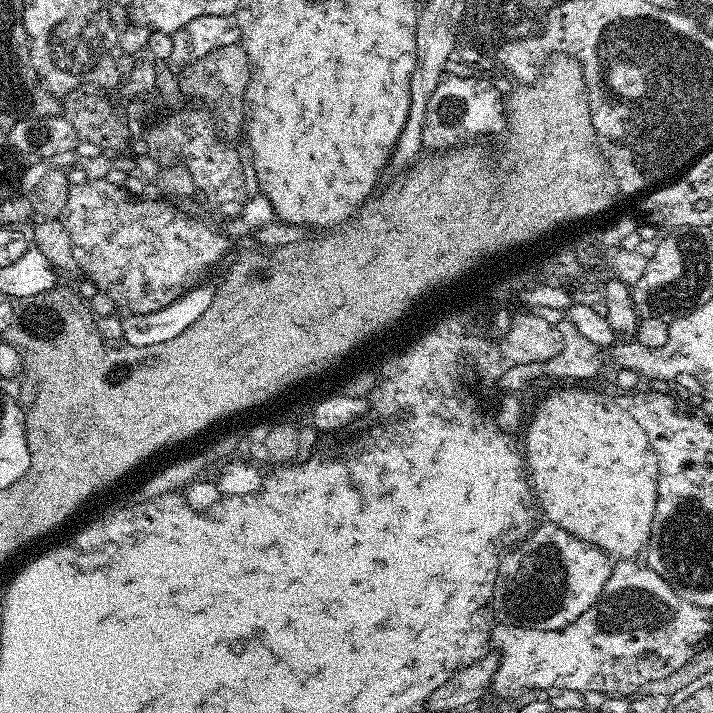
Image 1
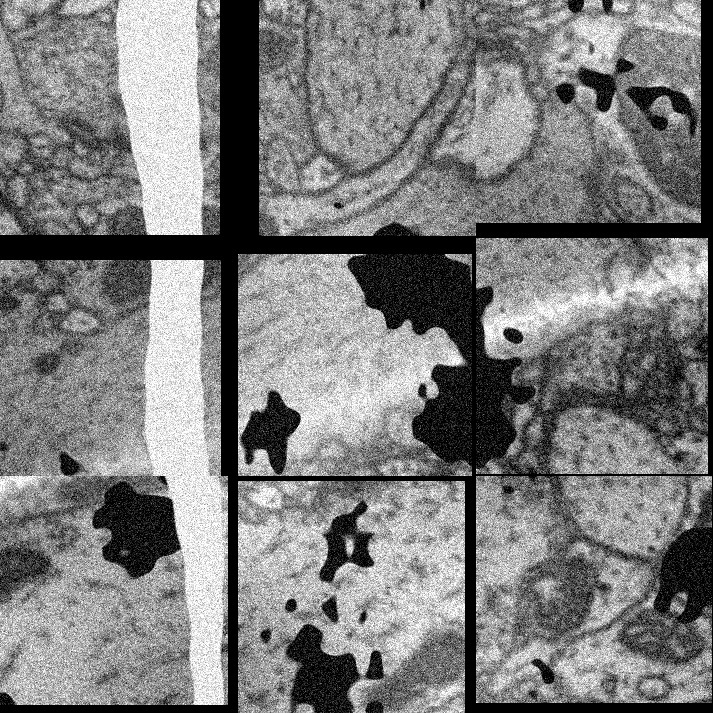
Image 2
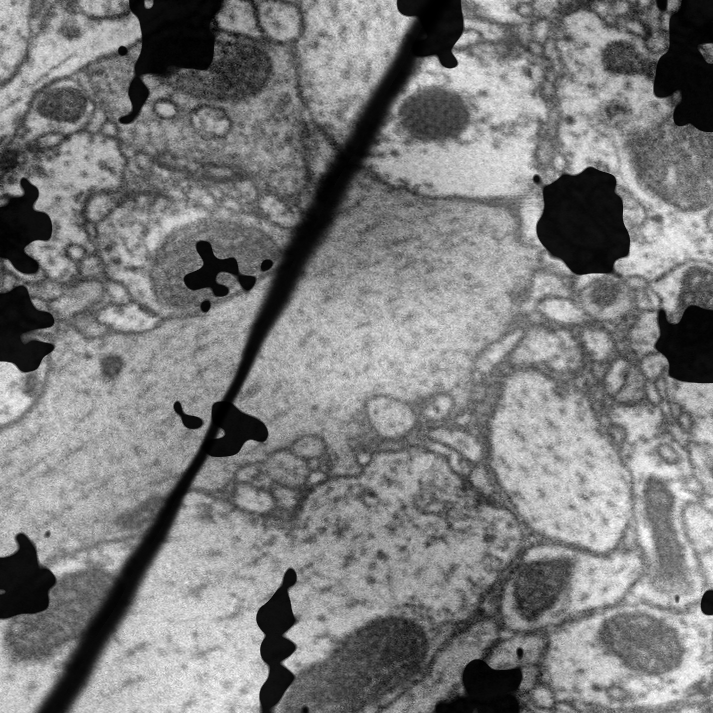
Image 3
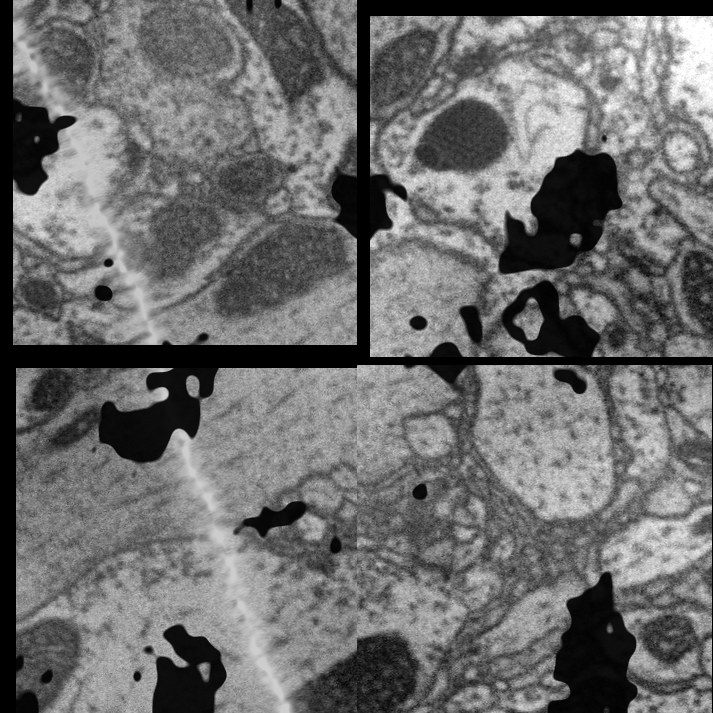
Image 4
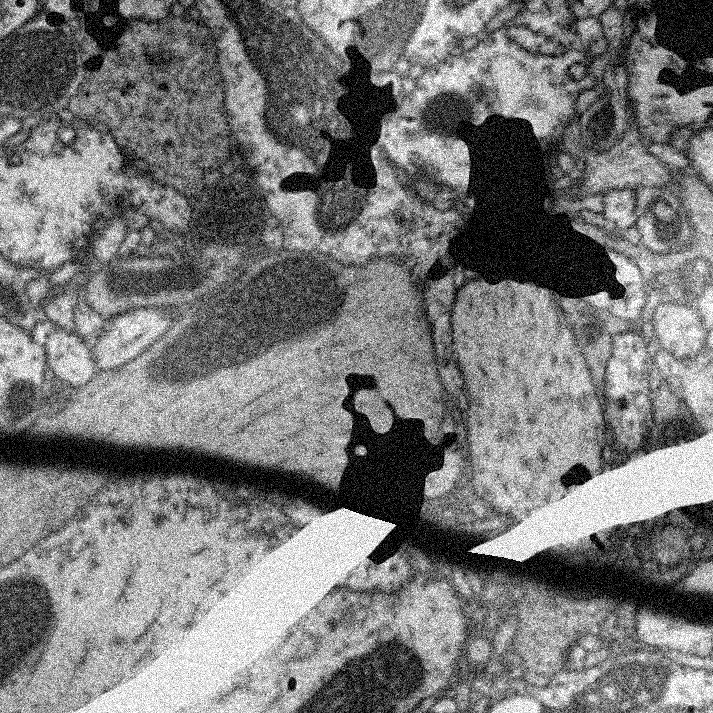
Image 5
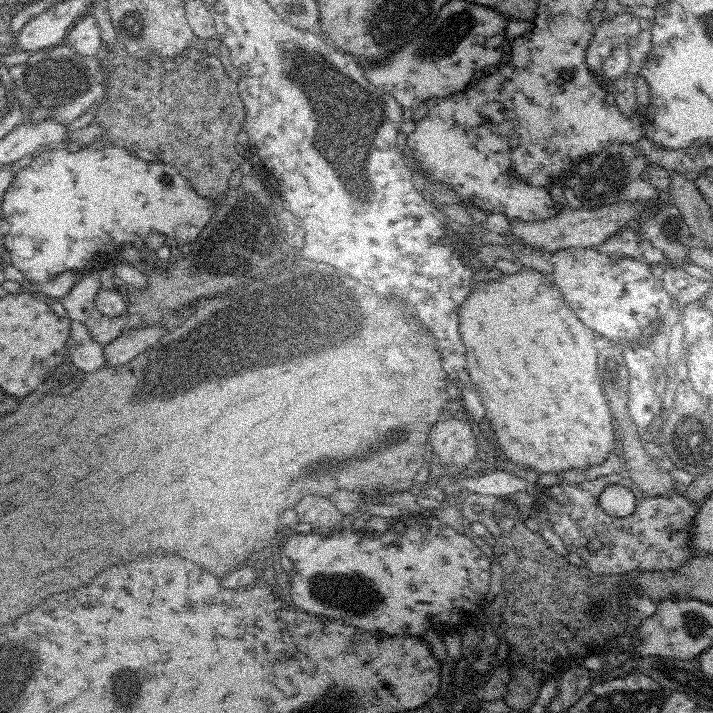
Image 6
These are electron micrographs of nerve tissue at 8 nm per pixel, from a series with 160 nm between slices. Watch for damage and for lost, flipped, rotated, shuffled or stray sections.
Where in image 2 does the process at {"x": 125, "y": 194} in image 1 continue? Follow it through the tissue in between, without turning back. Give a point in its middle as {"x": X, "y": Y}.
{"x": 139, "y": 230}

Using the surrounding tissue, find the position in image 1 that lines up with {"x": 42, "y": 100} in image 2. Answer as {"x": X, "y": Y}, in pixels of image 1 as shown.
{"x": 90, "y": 142}

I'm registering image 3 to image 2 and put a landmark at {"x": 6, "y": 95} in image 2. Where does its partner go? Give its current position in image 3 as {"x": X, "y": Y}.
{"x": 89, "y": 102}

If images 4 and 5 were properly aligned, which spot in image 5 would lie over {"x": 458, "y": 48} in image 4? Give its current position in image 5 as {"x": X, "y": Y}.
{"x": 438, "y": 24}

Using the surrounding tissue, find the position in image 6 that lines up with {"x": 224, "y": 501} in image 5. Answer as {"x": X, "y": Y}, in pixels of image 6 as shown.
{"x": 233, "y": 568}

